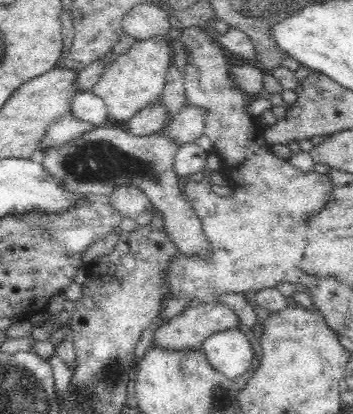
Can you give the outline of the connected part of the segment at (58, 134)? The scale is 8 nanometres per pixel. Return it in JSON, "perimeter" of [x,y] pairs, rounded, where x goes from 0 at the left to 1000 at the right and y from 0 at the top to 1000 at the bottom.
{"perimeter":[[[190,273],[142,297],[127,314],[125,329],[110,338],[108,362],[133,370],[139,360],[161,360],[184,345],[201,345],[207,336],[224,336],[235,321],[275,312],[269,300],[252,300],[224,290],[218,280]]]}

